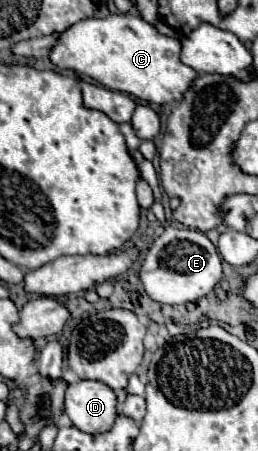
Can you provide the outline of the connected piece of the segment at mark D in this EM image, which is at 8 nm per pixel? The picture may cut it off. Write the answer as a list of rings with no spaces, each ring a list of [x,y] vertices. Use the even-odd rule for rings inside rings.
[[[96,380],[70,384],[64,404],[64,412],[70,416],[72,424],[86,434],[108,432],[118,418],[114,390]]]

